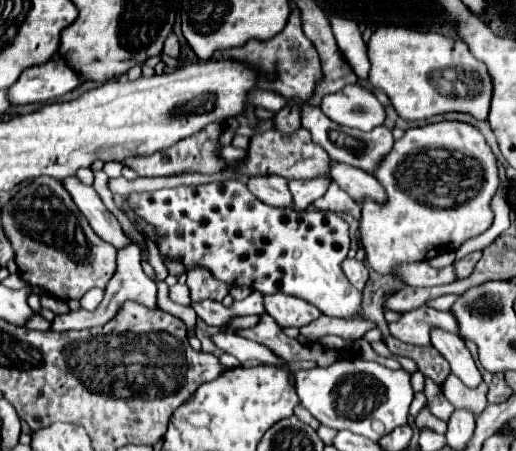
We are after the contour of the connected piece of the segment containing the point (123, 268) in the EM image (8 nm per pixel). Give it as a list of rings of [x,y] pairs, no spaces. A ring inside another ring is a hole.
[[[130,244],[130,246],[124,246],[124,248],[118,250],[118,256],[116,256],[116,274],[112,276],[112,280],[106,286],[106,296],[104,296],[102,304],[94,312],[78,310],[78,312],[68,312],[68,314],[58,314],[52,320],[50,330],[62,332],[62,330],[84,330],[84,328],[102,326],[102,324],[106,324],[120,310],[120,306],[126,300],[136,300],[136,302],[144,304],[146,308],[156,308],[156,284],[144,274],[142,264],[140,264],[140,248],[136,244]]]

